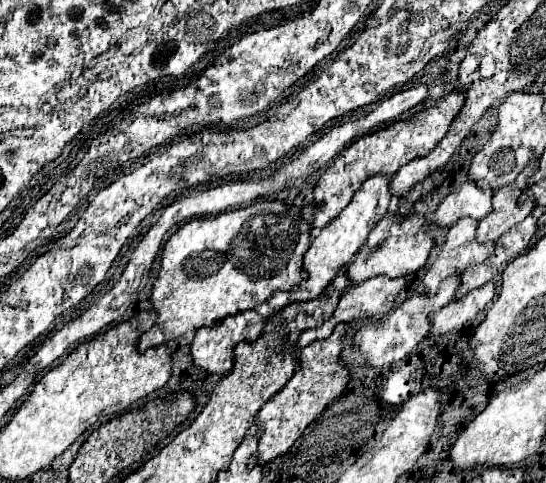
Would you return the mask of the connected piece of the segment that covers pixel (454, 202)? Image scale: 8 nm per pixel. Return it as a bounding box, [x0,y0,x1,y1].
[432,181,492,227]

